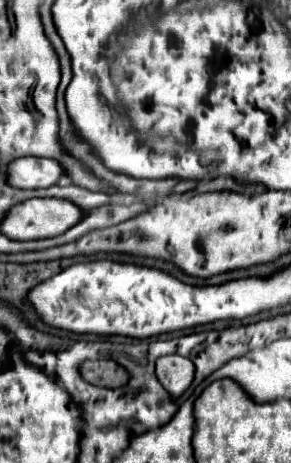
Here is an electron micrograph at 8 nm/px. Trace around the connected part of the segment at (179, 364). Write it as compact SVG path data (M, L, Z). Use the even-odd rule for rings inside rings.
M162 356L156 360L156 376L172 396L180 396L194 378L194 364L182 356Z

